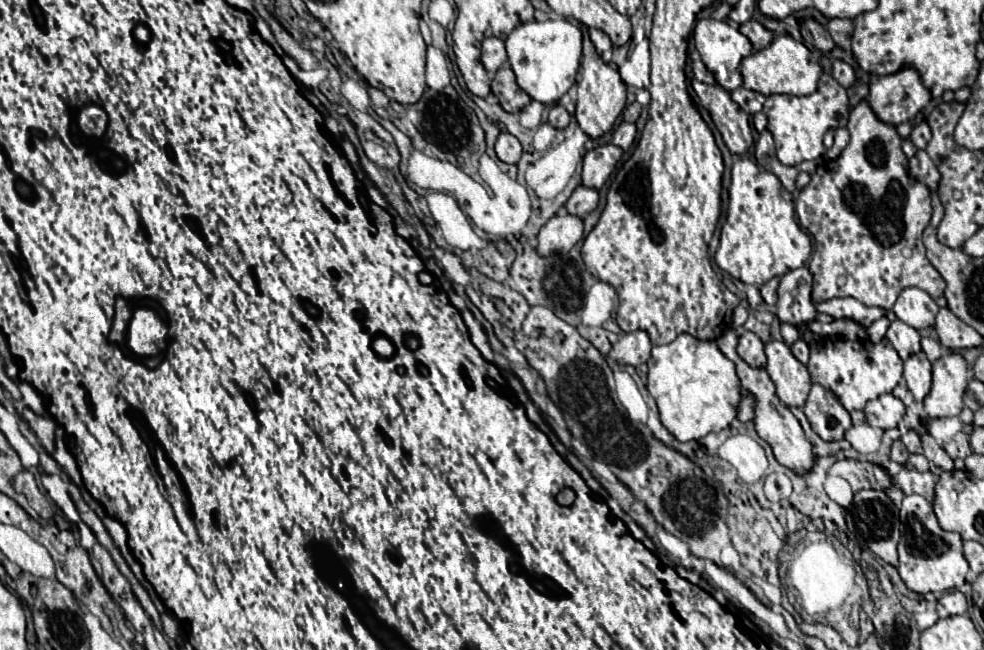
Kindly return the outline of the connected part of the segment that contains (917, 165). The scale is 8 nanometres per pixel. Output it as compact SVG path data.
M917 150L917 154L909 160L909 174L911 174L915 180L919 180L921 184L925 184L931 192L937 190L939 180L941 180L939 170L935 168L933 160L927 156L925 150Z

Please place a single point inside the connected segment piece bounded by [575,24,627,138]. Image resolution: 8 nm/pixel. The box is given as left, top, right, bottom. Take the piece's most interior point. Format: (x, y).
(601, 93)

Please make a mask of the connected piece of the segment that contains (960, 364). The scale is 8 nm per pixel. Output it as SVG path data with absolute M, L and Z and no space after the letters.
M957 352L941 356L933 362L931 392L923 400L927 418L959 416L963 408L963 392L967 388L967 364Z

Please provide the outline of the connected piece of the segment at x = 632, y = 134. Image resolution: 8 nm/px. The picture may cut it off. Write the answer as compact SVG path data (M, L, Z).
M622 121L615 130L613 130L613 144L623 148L623 150L629 150L634 144L637 136L637 127L634 123Z

